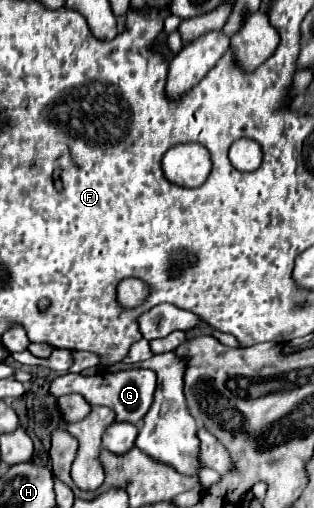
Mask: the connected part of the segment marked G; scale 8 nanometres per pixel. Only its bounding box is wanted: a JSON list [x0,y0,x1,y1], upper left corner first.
[50,370,156,424]

